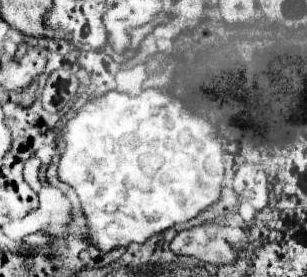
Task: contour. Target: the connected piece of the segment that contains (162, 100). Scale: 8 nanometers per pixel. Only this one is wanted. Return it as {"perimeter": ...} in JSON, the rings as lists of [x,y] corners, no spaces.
{"perimeter":[[[143,89],[139,95],[109,91],[93,101],[87,101],[81,107],[81,111],[77,111],[77,115],[67,121],[67,125],[63,129],[63,137],[65,137],[65,151],[59,161],[59,179],[77,191],[81,205],[83,205],[83,213],[87,217],[87,225],[89,225],[89,243],[97,245],[105,253],[113,251],[115,247],[127,247],[131,243],[145,243],[149,237],[163,233],[165,229],[173,227],[175,223],[191,221],[193,217],[207,211],[211,205],[215,205],[221,199],[221,187],[223,187],[223,175],[225,175],[225,151],[219,141],[217,129],[209,123],[207,117],[193,111],[187,101],[173,97],[167,91]]]}

